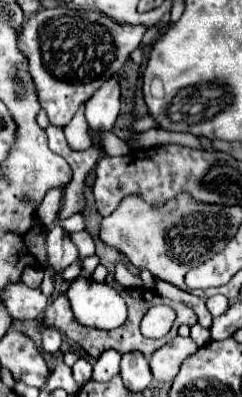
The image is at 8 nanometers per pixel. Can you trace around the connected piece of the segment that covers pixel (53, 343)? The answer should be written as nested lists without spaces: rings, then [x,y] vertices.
[[[44,329],[42,331],[42,341],[44,341],[44,351],[46,353],[56,353],[60,349],[60,343],[62,343],[62,335],[58,329]]]

